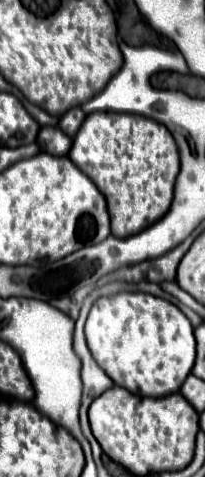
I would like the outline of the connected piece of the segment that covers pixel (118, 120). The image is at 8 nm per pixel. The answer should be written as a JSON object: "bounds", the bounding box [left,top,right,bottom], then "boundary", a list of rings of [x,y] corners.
{"bounds":[69,111,179,237],"boundary":[[[113,111],[91,113],[85,117],[77,137],[73,139],[69,159],[105,195],[109,215],[111,215],[111,233],[115,237],[137,235],[167,213],[171,199],[173,199],[173,183],[179,173],[179,153],[177,153],[177,145],[175,145],[173,137],[165,129],[165,125],[161,125],[149,117],[129,115],[129,113],[113,113]]]}

